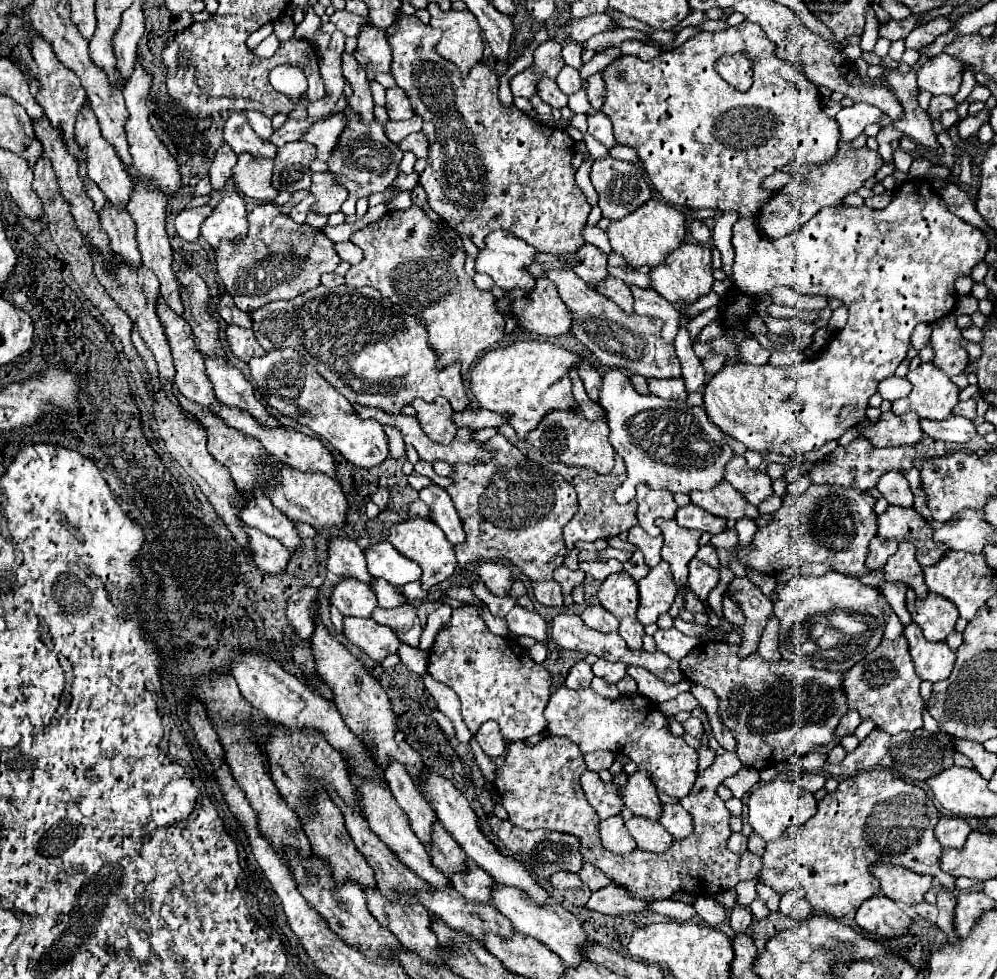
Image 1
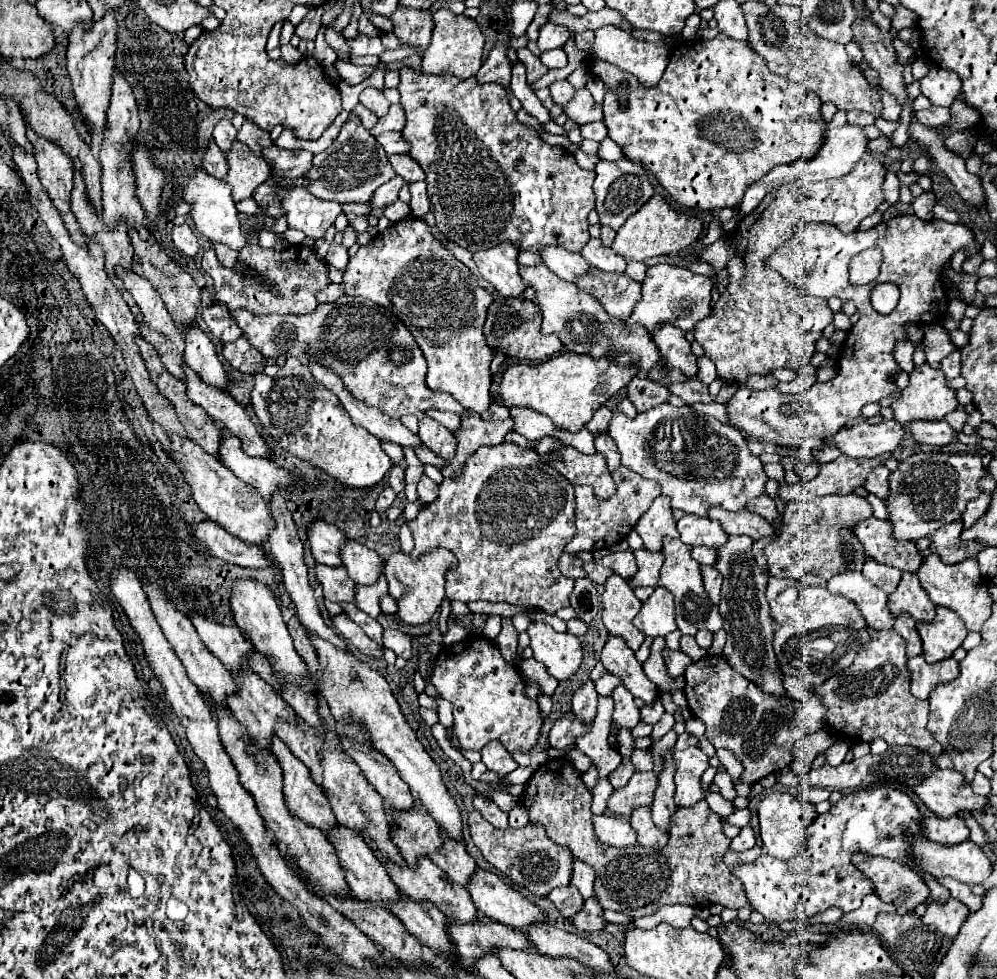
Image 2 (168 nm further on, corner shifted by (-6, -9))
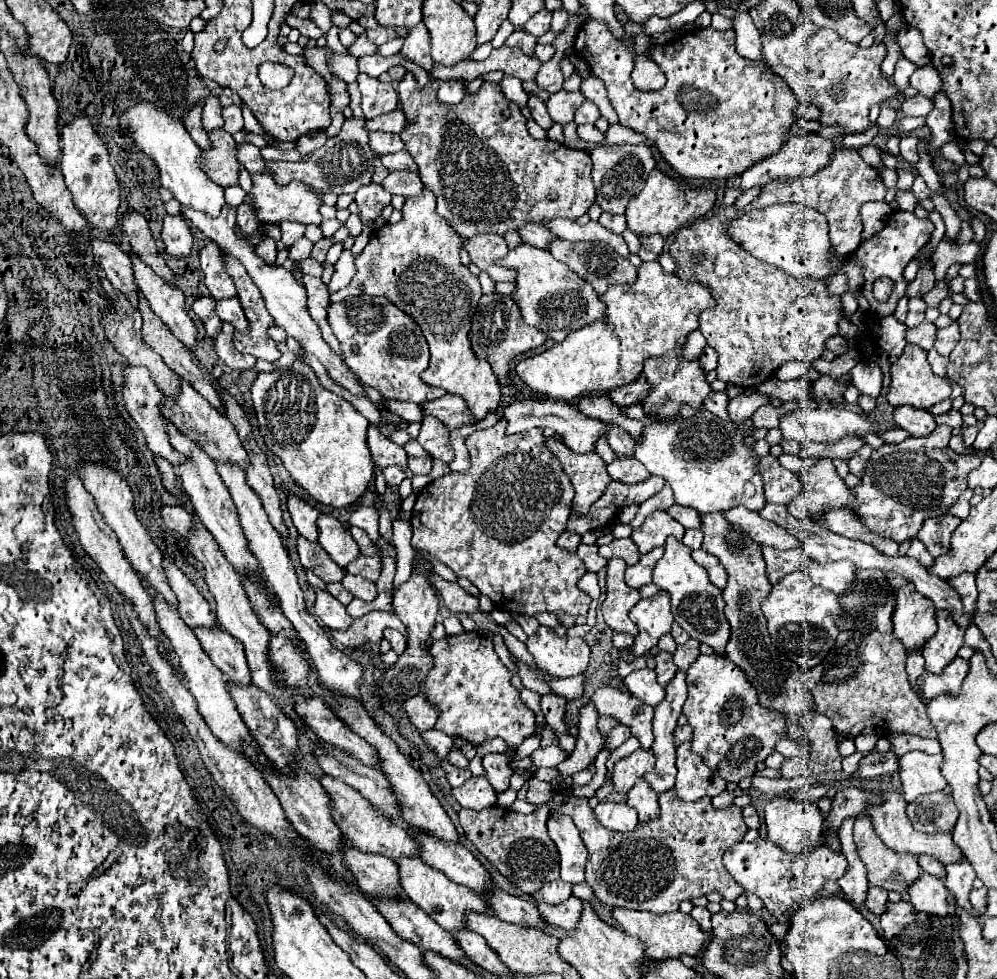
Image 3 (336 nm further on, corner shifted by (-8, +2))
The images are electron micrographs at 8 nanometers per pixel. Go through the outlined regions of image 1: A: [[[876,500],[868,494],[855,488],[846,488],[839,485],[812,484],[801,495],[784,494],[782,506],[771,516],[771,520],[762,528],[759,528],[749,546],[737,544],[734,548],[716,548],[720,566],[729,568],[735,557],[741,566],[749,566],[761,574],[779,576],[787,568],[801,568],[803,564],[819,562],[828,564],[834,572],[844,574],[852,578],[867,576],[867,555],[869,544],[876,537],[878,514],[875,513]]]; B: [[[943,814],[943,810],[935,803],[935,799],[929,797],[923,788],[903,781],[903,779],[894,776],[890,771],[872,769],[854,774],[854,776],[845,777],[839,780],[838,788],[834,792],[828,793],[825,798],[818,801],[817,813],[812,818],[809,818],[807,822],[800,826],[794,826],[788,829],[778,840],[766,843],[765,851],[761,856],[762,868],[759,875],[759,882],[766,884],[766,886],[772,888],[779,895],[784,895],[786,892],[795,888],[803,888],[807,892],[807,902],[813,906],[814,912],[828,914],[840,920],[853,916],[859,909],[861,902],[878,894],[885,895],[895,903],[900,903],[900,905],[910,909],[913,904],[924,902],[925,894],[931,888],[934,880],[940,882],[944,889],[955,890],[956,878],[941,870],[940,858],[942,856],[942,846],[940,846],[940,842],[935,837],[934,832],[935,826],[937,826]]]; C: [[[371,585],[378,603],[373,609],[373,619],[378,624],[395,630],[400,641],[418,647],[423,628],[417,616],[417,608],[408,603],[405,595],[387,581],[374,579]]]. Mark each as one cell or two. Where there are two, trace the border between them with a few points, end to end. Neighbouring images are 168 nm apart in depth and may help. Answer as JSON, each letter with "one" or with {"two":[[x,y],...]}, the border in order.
{"A":"one","B":{"two":[[934,879],[898,864],[875,864],[870,872],[879,882],[880,893]]},"C":{"two":[[408,603],[392,608],[378,606]]}}

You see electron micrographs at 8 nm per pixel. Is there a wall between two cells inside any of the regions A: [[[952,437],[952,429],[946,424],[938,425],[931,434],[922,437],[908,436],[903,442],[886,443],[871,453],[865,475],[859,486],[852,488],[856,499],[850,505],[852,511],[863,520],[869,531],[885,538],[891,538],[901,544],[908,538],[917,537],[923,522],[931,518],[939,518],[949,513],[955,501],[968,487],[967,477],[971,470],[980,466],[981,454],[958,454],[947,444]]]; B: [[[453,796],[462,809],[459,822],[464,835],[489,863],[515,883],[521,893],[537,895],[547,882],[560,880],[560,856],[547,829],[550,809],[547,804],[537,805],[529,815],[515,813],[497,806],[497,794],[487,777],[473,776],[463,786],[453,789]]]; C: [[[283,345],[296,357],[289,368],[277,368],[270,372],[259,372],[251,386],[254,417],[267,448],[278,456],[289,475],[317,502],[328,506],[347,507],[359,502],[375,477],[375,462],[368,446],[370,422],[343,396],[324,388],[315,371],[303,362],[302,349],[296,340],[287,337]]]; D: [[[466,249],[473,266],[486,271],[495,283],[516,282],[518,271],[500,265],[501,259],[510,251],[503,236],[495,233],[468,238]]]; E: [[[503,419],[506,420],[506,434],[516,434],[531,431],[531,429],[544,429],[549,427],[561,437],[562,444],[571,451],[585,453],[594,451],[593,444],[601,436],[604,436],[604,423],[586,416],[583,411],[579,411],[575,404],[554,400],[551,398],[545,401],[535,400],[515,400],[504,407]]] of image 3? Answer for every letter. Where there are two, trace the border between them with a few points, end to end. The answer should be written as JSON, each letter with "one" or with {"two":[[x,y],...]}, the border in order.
{"A":"one","B":{"two":[[495,805],[477,810],[468,807],[462,808]]},"C":"one","D":"one","E":"one"}

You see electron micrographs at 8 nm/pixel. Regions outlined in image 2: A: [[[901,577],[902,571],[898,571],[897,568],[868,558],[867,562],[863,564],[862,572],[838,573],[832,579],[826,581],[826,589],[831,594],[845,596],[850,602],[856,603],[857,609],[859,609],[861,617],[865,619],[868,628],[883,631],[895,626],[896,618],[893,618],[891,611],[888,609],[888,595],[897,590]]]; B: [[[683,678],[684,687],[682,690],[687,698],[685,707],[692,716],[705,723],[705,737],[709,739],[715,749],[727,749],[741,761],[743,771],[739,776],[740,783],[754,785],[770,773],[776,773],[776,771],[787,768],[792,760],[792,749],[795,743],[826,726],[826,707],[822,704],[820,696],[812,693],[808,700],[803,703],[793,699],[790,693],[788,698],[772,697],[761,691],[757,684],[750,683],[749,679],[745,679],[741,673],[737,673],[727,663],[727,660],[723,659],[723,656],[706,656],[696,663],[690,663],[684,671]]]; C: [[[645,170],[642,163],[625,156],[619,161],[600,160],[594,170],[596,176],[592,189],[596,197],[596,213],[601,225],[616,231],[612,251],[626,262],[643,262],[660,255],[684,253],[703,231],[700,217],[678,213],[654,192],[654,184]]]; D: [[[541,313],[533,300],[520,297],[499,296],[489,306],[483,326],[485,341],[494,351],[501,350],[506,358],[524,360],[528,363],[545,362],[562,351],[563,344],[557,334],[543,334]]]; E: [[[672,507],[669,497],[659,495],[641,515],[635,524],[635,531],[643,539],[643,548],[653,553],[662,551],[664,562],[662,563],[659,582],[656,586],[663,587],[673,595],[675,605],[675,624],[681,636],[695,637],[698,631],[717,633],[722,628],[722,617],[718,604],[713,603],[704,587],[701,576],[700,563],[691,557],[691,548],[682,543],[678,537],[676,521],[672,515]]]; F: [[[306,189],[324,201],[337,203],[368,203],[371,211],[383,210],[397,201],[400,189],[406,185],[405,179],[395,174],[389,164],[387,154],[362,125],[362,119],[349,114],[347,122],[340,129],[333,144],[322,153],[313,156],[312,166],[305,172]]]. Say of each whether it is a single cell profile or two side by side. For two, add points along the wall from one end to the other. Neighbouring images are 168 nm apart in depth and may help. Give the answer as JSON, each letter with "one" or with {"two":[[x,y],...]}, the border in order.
{"A":{"two":[[862,571],[866,578],[887,595]]},"B":"one","C":{"two":[[654,192],[648,201],[636,210],[617,231]]},"D":"one","E":{"two":[[678,538],[666,536],[661,541],[662,550]]},"F":{"two":[[396,175],[382,184],[372,194],[368,202]]}}

